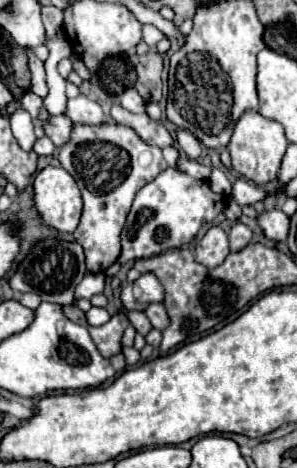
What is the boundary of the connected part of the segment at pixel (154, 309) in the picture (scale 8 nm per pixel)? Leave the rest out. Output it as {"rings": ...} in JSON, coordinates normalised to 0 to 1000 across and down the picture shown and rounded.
{"rings":[[[502,650],[488,671],[508,684],[515,701],[529,701],[529,705],[549,705],[569,692],[569,679],[562,679],[562,667],[556,667],[549,650]]]}

